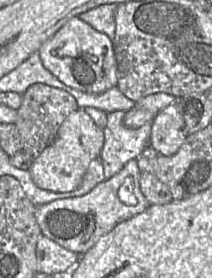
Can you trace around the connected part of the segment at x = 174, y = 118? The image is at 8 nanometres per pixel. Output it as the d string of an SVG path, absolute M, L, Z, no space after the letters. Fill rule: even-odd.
M176 102L155 115L149 146L164 156L171 156L180 149L188 135L184 118Z

